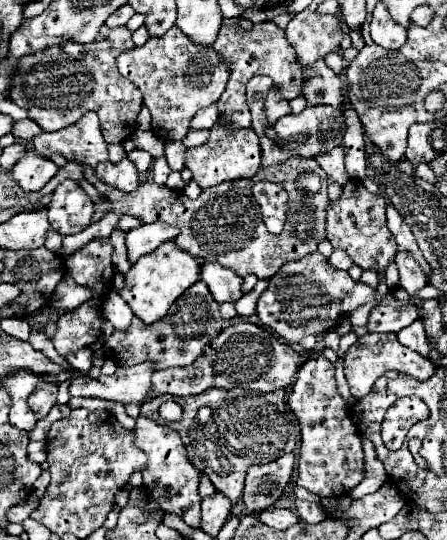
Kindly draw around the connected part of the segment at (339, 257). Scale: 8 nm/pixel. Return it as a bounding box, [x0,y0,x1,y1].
[329,250,353,270]

